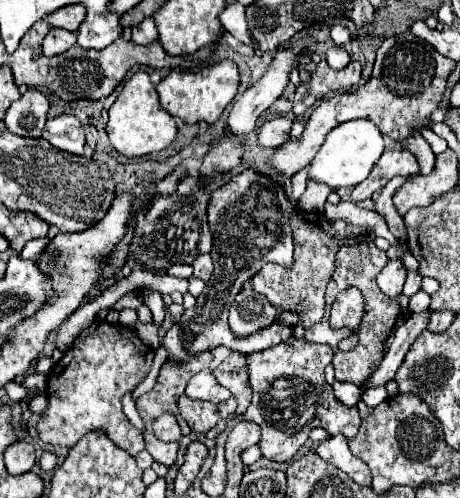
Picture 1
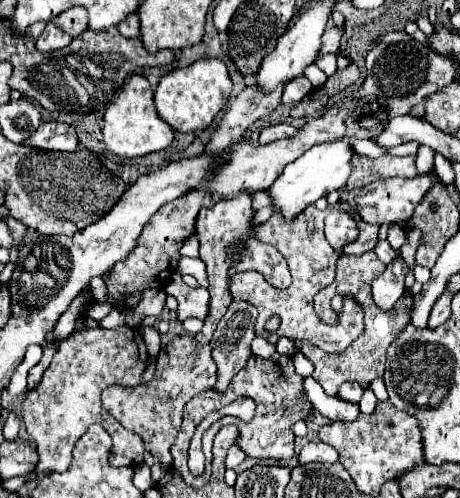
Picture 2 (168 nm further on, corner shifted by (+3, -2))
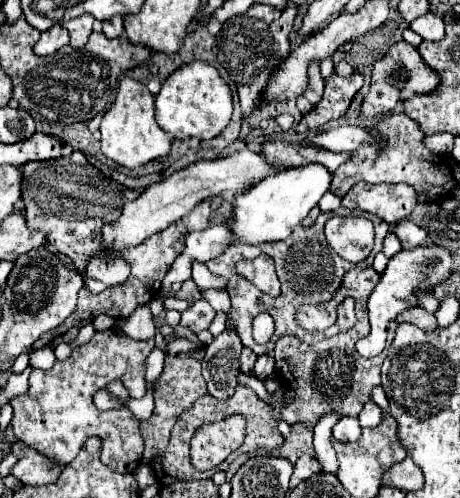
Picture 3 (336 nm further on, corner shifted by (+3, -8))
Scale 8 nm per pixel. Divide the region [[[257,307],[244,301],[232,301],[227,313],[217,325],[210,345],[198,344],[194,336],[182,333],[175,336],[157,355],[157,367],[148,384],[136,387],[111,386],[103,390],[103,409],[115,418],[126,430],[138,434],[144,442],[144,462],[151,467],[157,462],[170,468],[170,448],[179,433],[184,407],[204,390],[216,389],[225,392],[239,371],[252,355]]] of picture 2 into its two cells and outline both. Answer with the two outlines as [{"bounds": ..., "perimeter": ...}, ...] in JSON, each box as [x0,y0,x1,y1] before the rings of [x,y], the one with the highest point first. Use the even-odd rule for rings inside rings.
[{"bounds":[210,301,257,392],"perimeter":[[[232,301],[227,313],[224,314],[217,325],[215,333],[210,340],[212,360],[217,367],[214,386],[216,391],[225,392],[229,387],[229,383],[231,383],[231,379],[247,365],[249,357],[252,355],[251,343],[256,337],[254,327],[257,315],[256,306],[244,301]]]},{"bounds":[103,333,217,468],"perimeter":[[[182,333],[167,346],[161,347],[156,357],[157,367],[148,384],[136,387],[111,386],[103,390],[103,409],[126,430],[138,434],[144,442],[144,462],[151,467],[157,462],[170,468],[170,448],[179,433],[184,407],[204,390],[214,389],[217,367],[212,360],[210,345],[198,344],[194,336]]]}]

